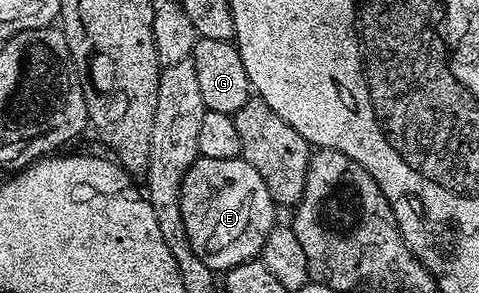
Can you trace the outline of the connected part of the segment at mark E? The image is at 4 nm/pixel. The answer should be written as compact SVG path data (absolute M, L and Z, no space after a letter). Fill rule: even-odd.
M198 157L181 186L181 212L191 249L215 273L224 273L248 259L258 258L278 222L271 193L246 159L215 161Z

